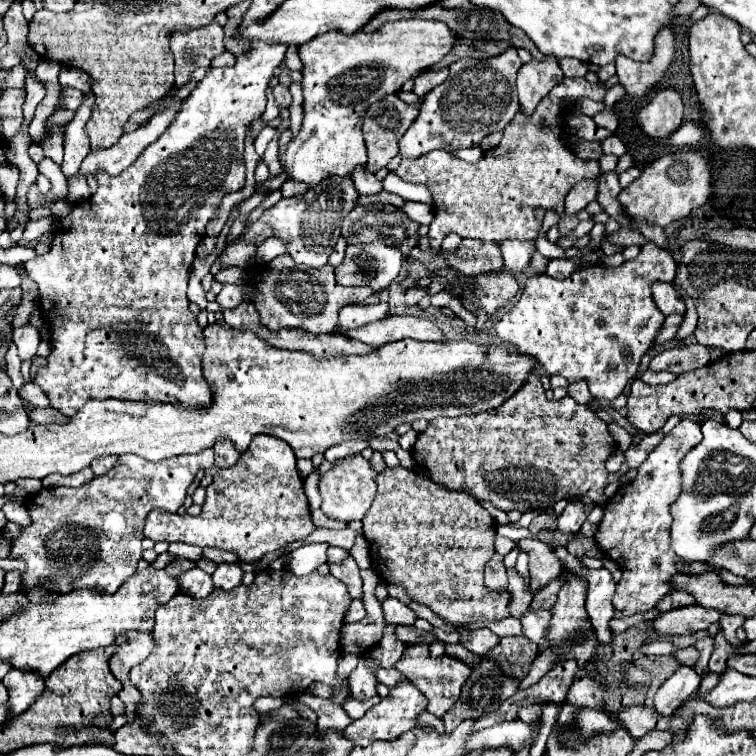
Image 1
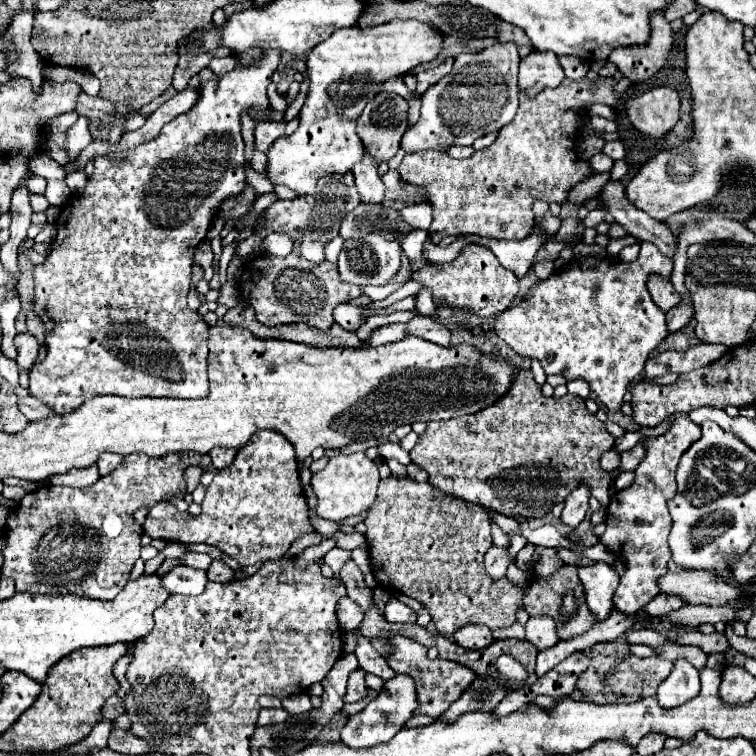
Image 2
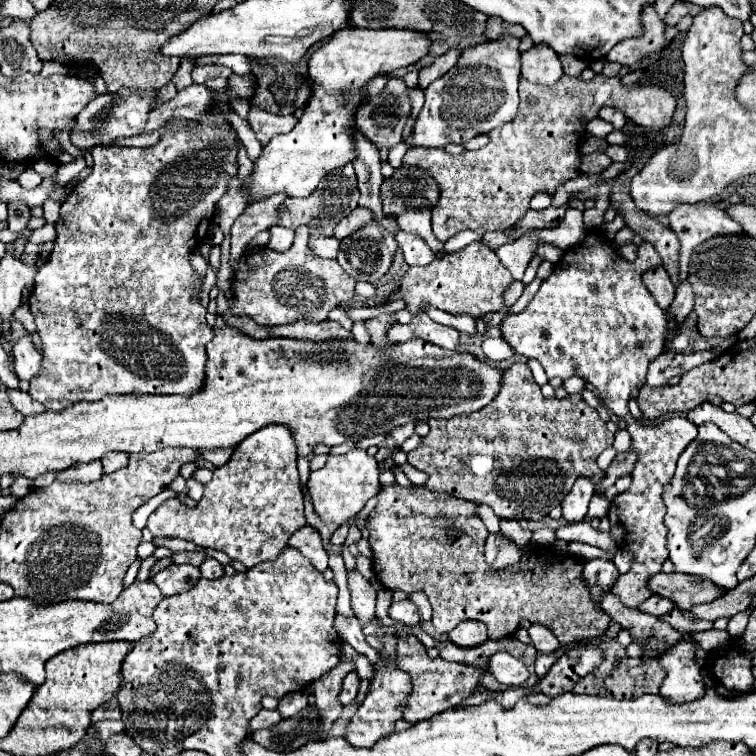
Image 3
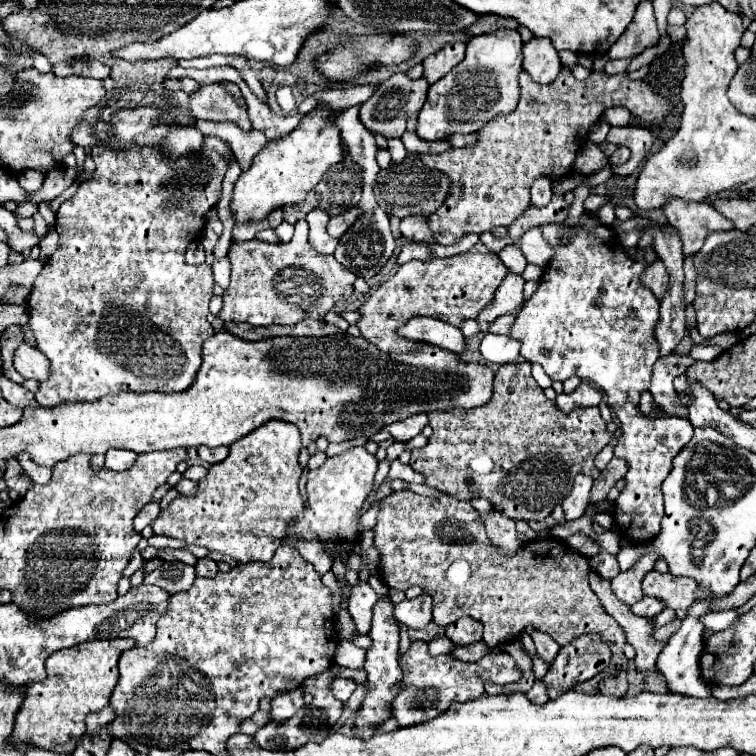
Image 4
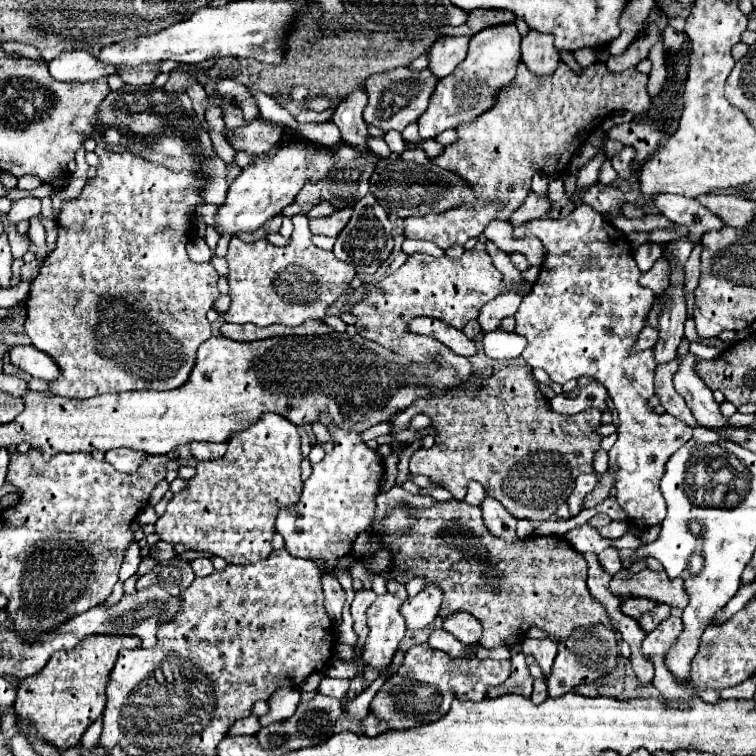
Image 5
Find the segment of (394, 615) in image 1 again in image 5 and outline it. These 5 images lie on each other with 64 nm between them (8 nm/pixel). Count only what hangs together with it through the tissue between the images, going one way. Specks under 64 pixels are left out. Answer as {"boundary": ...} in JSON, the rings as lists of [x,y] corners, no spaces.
{"boundary":[[[428,584],[418,596],[402,604],[402,616],[406,618],[408,628],[426,628],[438,616],[444,592],[438,584]]]}

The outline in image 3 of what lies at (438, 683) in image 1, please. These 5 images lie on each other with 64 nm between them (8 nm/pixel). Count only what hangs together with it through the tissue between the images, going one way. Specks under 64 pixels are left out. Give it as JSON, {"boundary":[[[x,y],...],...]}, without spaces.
{"boundary":[[[408,636],[408,640],[398,640],[398,650],[412,650],[412,692],[408,696],[408,704],[404,706],[404,720],[416,724],[420,720],[428,720],[446,708],[458,706],[460,700],[466,700],[470,692],[476,692],[480,686],[480,678],[484,674],[478,666],[468,666],[460,662],[448,662],[444,658],[430,658],[426,654],[426,646],[416,638]]]}

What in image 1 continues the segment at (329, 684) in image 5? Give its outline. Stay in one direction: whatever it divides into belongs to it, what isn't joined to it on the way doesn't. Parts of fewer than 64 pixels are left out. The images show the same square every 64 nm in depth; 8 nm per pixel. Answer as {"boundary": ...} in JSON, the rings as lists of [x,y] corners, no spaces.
{"boundary":[[[362,658],[358,662],[358,668],[352,670],[352,674],[348,676],[348,686],[350,686],[350,698],[354,700],[368,700],[376,694],[376,676],[374,672],[370,672]]]}

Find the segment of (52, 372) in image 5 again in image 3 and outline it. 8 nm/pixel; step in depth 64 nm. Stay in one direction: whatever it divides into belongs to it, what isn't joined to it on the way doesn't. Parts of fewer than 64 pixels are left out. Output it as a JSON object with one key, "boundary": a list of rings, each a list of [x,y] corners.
{"boundary":[[[24,336],[16,342],[16,346],[14,346],[14,368],[16,368],[16,374],[20,380],[32,380],[34,376],[40,374],[42,356],[34,348],[30,336]]]}

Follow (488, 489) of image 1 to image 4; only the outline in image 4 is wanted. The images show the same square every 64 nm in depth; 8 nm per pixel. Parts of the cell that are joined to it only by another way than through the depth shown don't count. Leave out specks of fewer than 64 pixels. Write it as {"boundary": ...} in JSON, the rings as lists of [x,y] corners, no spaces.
{"boundary":[[[504,364],[498,368],[492,388],[492,400],[480,408],[452,408],[452,412],[428,412],[434,434],[428,446],[412,450],[410,466],[426,476],[426,484],[456,496],[458,500],[470,500],[472,496],[488,498],[502,514],[514,520],[542,522],[552,514],[564,496],[572,490],[576,474],[598,472],[594,466],[596,454],[610,442],[612,434],[606,430],[606,422],[598,408],[578,408],[564,414],[556,408],[554,400],[548,400],[542,388],[530,374],[530,364]]]}

